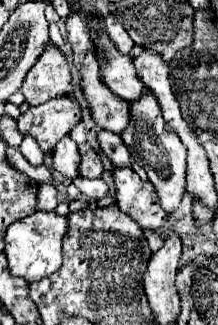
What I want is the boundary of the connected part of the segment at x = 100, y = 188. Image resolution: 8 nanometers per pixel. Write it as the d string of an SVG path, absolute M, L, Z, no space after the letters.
M77 176L73 178L73 184L81 190L81 194L89 200L99 200L103 196L107 196L107 184L103 182L103 178L83 178L83 176Z

